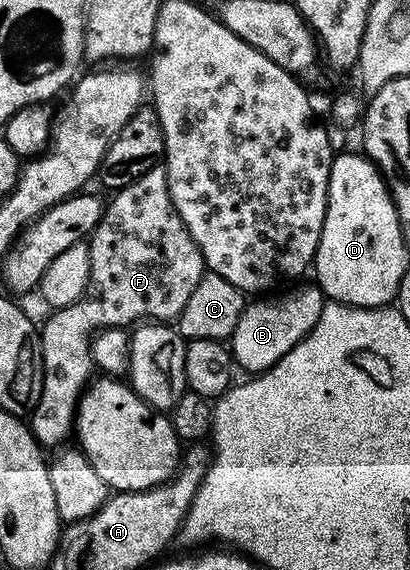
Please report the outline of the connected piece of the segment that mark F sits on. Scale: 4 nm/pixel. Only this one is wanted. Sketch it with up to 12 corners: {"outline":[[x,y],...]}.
{"outline":[[162,164],[106,202],[38,330],[31,434],[66,446],[93,334],[174,322],[205,272]]}

